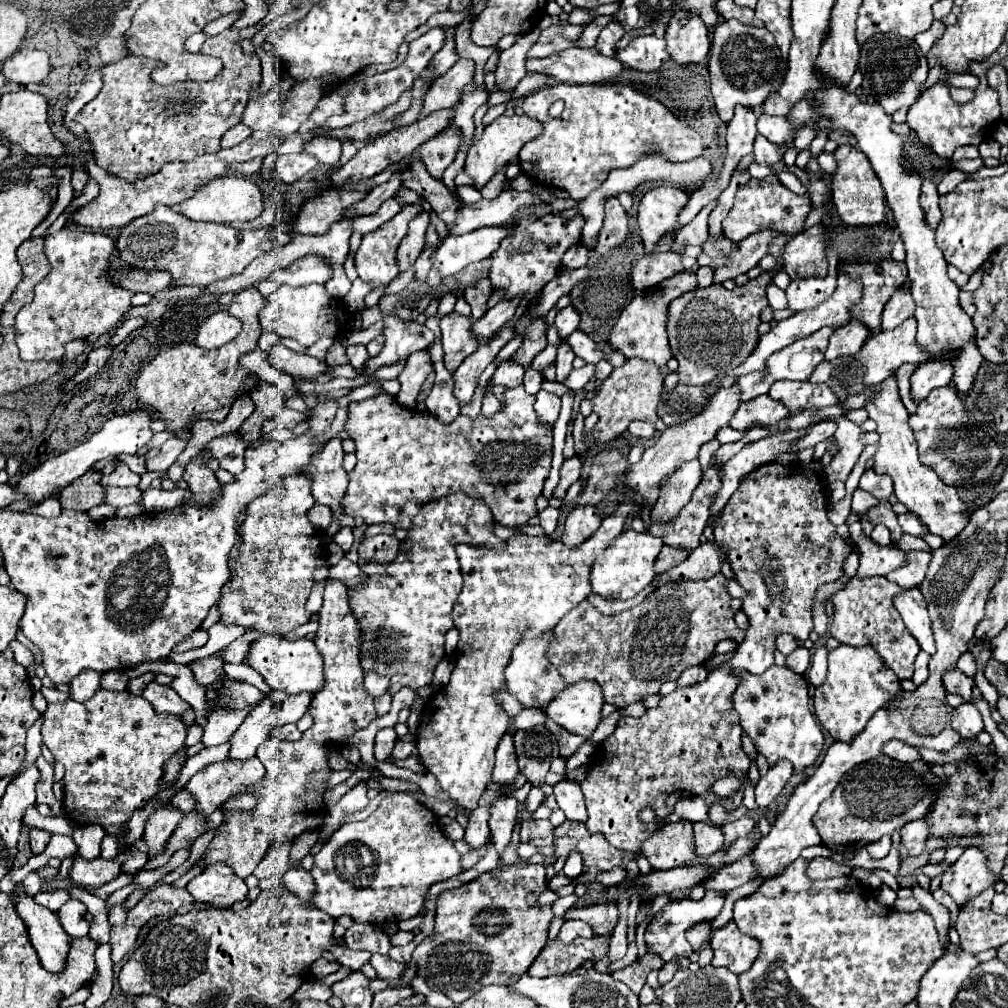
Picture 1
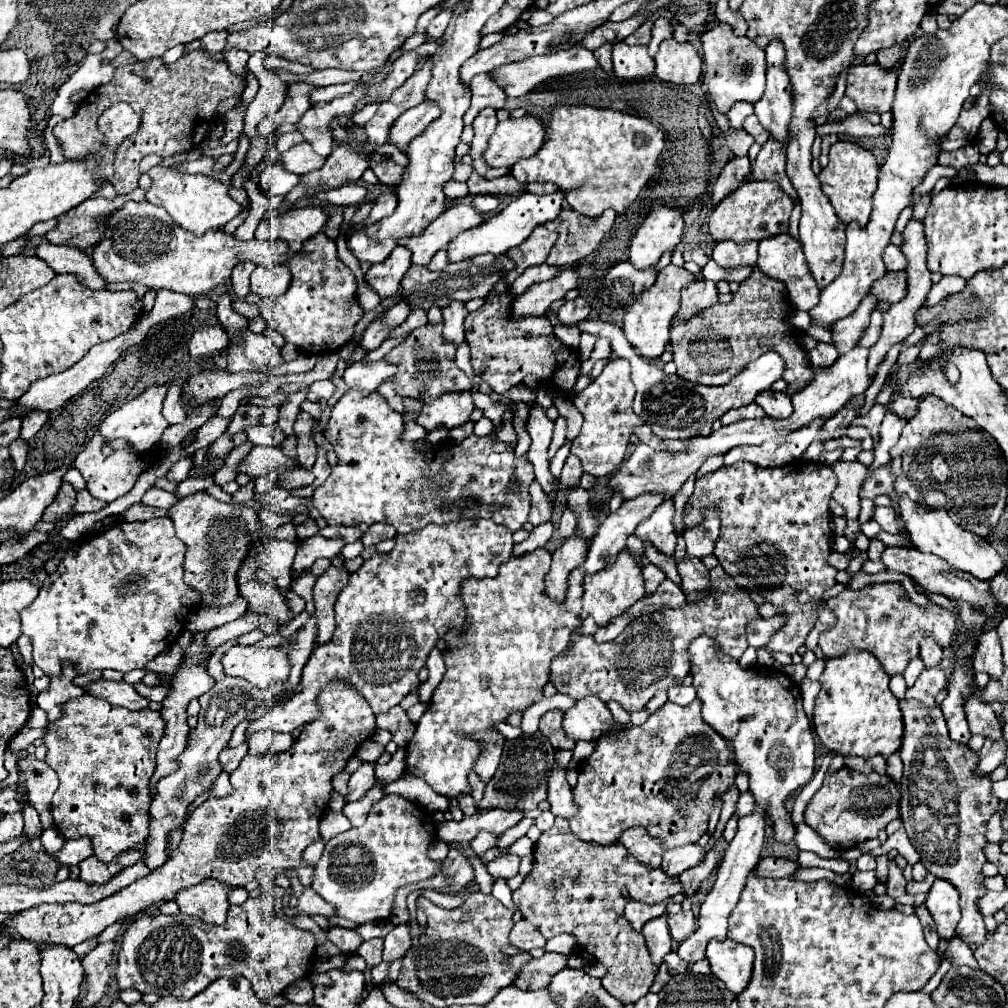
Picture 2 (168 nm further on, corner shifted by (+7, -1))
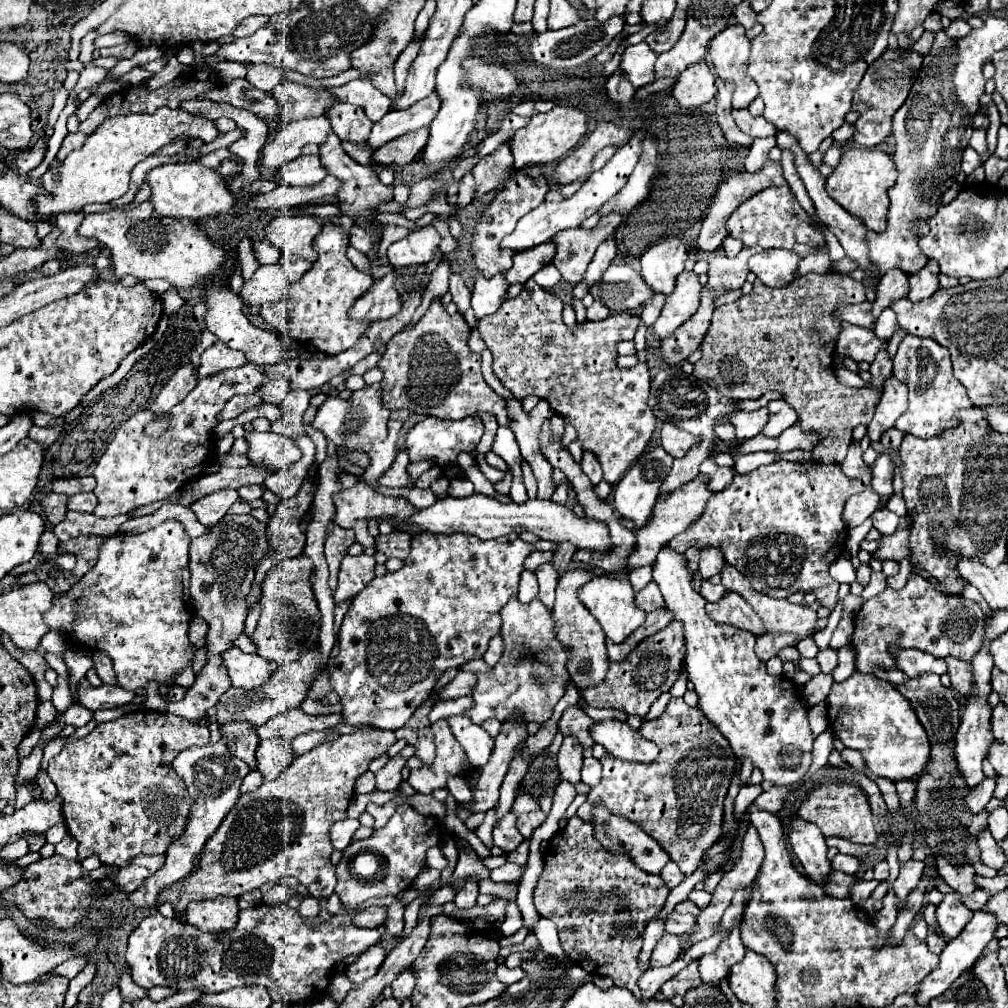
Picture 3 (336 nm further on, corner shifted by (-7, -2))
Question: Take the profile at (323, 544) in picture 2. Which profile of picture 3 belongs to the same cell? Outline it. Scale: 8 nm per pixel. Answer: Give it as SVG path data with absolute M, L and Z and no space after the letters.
M367 519L356 521L353 526L355 541L361 543L363 547L373 547L373 545L375 545L375 539L369 535L368 522L369 520Z

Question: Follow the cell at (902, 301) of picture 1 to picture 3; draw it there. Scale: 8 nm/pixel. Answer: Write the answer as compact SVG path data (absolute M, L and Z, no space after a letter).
M841 321L841 331L837 335L837 351L841 355L851 357L853 361L867 361L871 363L879 349L883 347L885 339L879 339L873 329L865 329L859 325L851 325Z

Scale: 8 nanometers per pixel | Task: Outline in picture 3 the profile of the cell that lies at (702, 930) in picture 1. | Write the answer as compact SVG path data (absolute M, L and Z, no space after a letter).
M673 911L667 919L665 931L675 933L675 935L691 935L695 931L695 923L697 923L695 915L681 915Z

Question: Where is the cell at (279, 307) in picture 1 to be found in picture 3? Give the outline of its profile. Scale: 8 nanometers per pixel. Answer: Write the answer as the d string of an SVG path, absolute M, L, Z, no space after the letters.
M325 223L323 231L315 237L313 247L319 257L307 271L307 275L293 283L291 295L287 295L287 299L281 299L279 303L261 305L259 315L291 339L309 343L325 355L337 355L341 351L351 349L371 325L369 321L351 319L349 309L353 307L355 299L359 299L359 295L363 295L373 285L373 279L371 275L353 267L347 259L345 249L349 247L349 239L341 227Z

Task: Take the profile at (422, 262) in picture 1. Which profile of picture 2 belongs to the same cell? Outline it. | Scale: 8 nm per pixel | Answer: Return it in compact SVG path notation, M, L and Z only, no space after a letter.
M461 202L449 210L445 210L437 220L433 220L421 234L401 238L399 246L411 250L413 264L425 264L433 258L433 254L441 248L447 248L449 240L461 234L461 230L473 228L483 220L481 212L477 212L469 202Z

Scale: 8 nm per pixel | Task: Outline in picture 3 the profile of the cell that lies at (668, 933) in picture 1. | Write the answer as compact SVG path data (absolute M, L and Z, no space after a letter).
M665 933L657 947L653 949L653 955L651 955L651 967L663 967L663 965L669 965L671 961L675 961L681 953L681 943L679 943L679 937L677 935L671 935L671 933Z

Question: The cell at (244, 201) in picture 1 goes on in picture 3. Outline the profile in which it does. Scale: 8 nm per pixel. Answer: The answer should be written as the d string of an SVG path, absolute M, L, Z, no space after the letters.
M199 161L159 165L147 173L147 183L151 185L151 203L157 215L203 221L207 217L219 217L233 211L237 203L235 195L225 187L223 177Z

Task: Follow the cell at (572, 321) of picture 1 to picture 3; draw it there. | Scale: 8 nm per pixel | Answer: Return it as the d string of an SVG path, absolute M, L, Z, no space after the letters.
M595 301L591 307L587 307L587 321L601 321L605 317L609 317L609 309L603 303Z

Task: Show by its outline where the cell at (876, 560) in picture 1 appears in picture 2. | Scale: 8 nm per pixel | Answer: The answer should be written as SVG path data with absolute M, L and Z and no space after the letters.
M887 546L883 550L883 556L881 560L885 562L885 566L889 570L895 570L895 572L901 572L905 576L911 576L913 580L917 580L925 590L929 592L939 592L947 598L955 598L955 600L965 600L965 602L971 602L975 606L979 606L983 612L987 614L993 614L995 612L995 604L991 602L989 598L989 584L987 582L981 582L977 580L975 576L971 574L965 574L953 566L949 566L947 562L943 562L941 558L933 556L933 554L923 554L919 552L917 548L903 548L903 546Z

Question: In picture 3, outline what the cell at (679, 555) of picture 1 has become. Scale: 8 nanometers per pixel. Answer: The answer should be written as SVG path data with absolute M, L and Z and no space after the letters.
M651 581L647 587L643 587L637 593L635 599L637 599L639 607L643 607L643 611L647 611L647 613L651 613L651 611L655 611L655 609L659 609L659 607L665 605L663 595L661 595L661 591L659 591L659 587L657 587L655 581Z

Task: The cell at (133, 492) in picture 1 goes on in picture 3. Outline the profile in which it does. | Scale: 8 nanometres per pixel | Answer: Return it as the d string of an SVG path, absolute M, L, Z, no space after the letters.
M77 493L73 497L69 497L69 505L71 511L85 511L85 513L93 513L97 507L97 497L95 493Z

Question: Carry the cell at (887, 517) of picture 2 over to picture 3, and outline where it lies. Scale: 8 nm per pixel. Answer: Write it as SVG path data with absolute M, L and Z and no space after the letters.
M887 507L877 509L873 515L873 527L879 529L881 535L893 535L897 531L897 523L899 523L899 517L891 513Z

